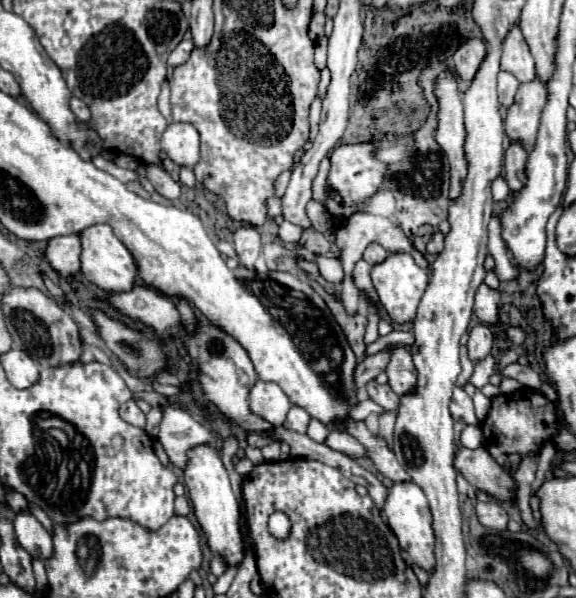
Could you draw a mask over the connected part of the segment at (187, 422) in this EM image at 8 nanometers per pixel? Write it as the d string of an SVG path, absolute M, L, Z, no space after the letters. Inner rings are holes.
M163 406L163 420L157 440L163 444L169 462L183 470L189 462L187 452L195 446L211 444L213 434L205 426L195 422L185 410Z

